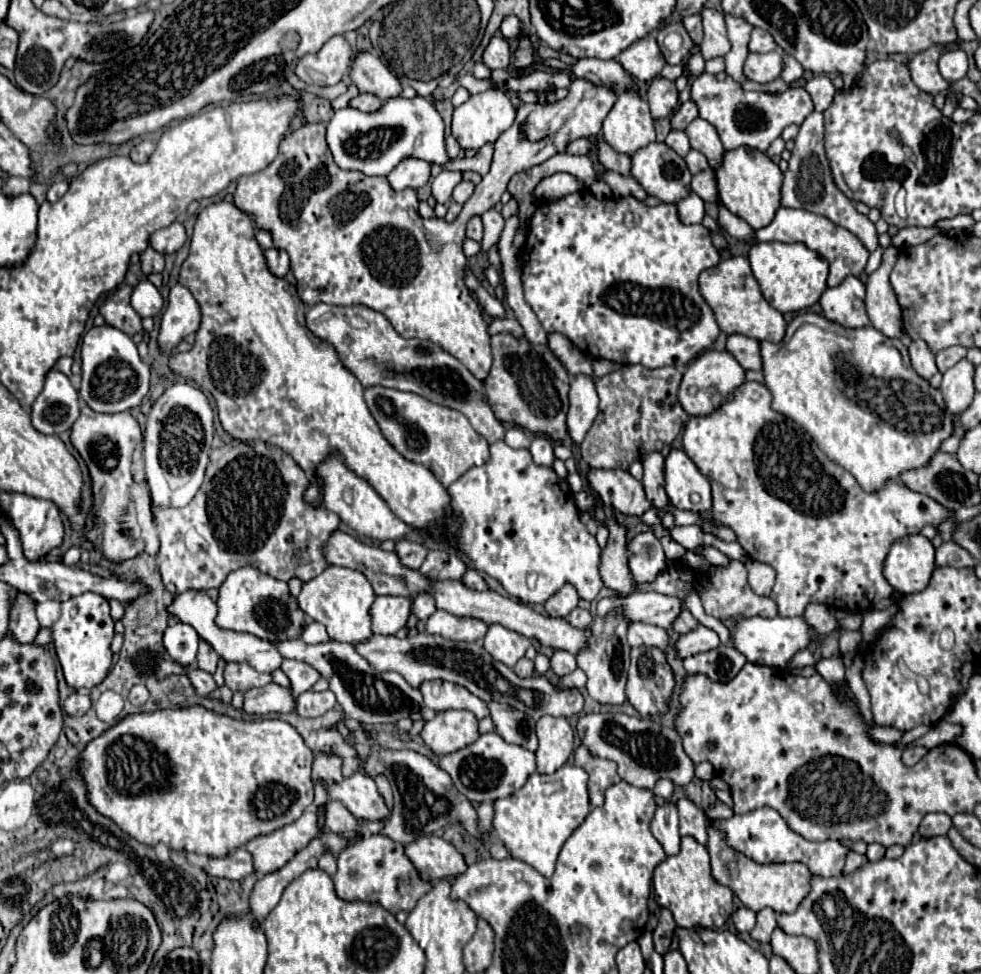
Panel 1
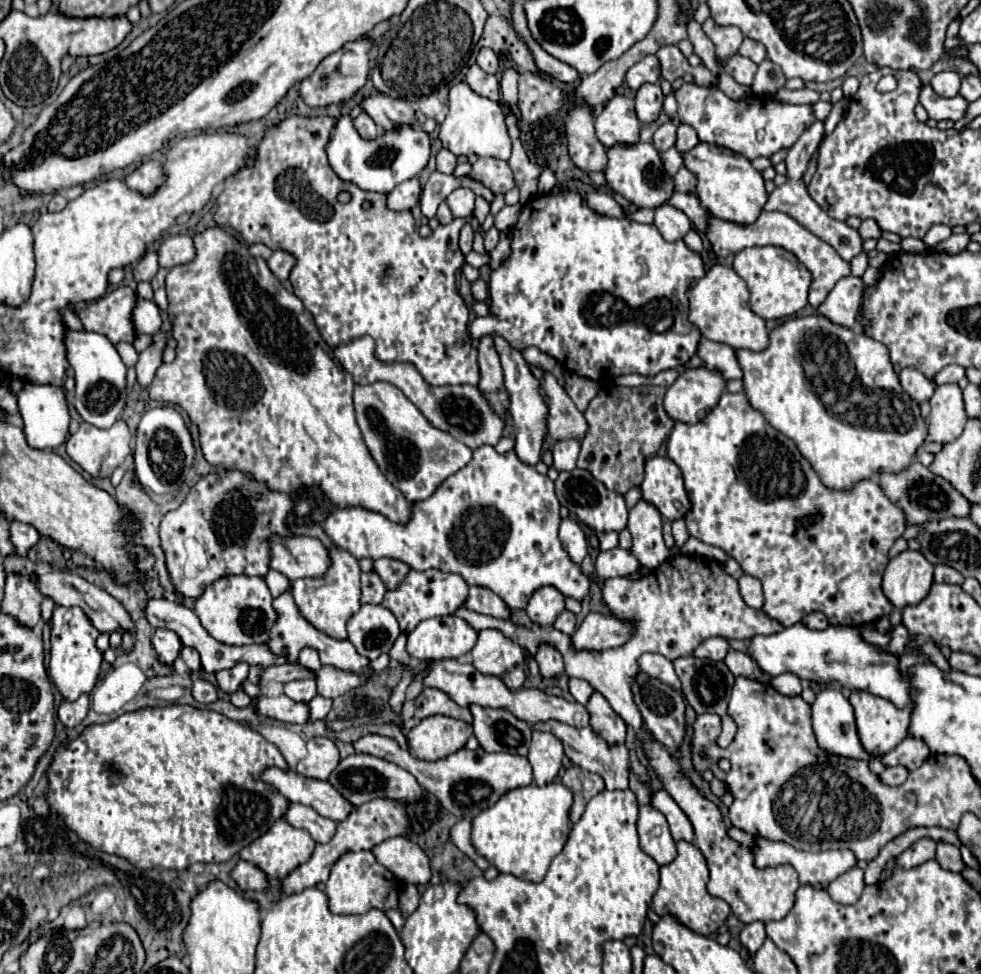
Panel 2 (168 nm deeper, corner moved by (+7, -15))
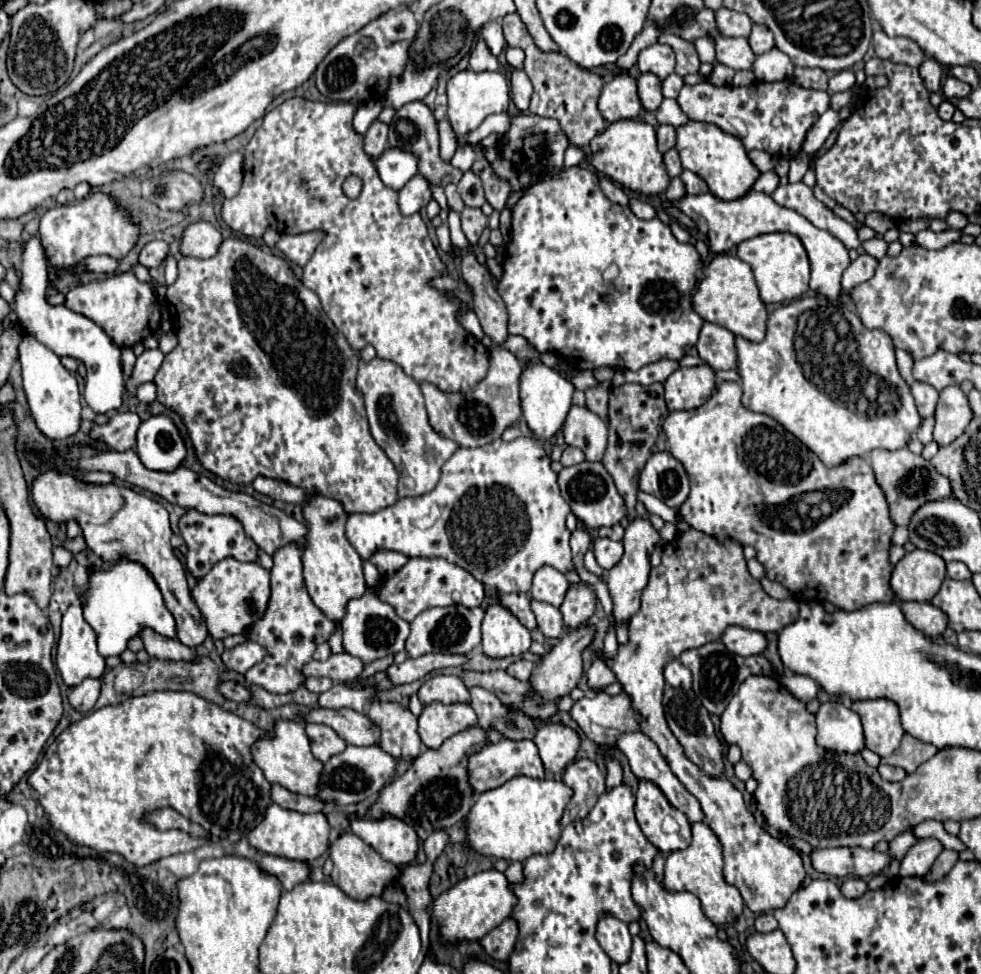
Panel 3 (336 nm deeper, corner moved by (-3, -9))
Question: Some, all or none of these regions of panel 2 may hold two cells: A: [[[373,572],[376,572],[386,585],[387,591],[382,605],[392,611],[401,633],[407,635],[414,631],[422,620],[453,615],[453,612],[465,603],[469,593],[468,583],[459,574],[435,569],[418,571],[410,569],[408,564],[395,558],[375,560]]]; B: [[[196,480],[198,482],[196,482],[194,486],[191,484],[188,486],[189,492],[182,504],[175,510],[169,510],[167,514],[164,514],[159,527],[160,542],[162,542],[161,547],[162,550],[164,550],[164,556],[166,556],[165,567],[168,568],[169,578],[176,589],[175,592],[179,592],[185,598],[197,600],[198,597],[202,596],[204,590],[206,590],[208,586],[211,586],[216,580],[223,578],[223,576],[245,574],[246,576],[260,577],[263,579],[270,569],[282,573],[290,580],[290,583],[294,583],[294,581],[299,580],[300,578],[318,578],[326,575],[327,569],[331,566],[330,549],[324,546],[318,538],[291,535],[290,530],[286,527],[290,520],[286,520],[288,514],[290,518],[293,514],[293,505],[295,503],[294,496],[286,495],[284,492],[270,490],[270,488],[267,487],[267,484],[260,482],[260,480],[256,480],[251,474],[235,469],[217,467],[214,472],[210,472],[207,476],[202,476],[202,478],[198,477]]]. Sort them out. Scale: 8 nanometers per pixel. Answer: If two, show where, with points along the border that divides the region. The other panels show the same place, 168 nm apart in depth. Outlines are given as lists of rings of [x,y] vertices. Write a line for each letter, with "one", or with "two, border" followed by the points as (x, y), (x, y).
A: two, border (411, 569), (396, 588), (387, 591)
B: two, border (290, 535), (273, 536), (270, 539), (269, 565), (271, 568)

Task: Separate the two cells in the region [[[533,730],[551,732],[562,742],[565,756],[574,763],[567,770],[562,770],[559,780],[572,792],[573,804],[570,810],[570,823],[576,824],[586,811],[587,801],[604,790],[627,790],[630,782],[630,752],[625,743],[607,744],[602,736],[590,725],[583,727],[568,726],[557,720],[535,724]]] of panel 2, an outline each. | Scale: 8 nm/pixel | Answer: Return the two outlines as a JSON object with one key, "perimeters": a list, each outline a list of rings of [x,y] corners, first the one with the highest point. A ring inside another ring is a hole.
{"perimeters":[[[[557,720],[535,724],[533,730],[551,732],[562,742],[565,756],[568,756],[575,766],[579,766],[590,773],[596,773],[603,778],[605,790],[627,790],[630,782],[630,752],[625,743],[607,744],[602,736],[595,732],[590,725],[583,727],[568,726]]],[[[575,765],[562,770],[559,780],[572,792],[573,804],[569,817],[570,823],[576,824],[586,811],[587,801],[605,790],[605,782],[600,775]]]]}

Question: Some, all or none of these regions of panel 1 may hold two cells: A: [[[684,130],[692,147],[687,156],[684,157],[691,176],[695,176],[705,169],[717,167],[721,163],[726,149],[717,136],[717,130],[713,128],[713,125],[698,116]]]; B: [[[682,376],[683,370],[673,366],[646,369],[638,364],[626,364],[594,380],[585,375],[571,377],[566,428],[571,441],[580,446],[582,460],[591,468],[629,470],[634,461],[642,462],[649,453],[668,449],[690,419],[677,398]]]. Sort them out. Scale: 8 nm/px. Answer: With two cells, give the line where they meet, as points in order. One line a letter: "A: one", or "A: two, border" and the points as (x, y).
A: two, border (692, 148), (698, 150), (706, 158), (710, 167)
B: two, border (594, 380), (594, 388), (598, 399), (597, 414), (580, 442), (580, 446)

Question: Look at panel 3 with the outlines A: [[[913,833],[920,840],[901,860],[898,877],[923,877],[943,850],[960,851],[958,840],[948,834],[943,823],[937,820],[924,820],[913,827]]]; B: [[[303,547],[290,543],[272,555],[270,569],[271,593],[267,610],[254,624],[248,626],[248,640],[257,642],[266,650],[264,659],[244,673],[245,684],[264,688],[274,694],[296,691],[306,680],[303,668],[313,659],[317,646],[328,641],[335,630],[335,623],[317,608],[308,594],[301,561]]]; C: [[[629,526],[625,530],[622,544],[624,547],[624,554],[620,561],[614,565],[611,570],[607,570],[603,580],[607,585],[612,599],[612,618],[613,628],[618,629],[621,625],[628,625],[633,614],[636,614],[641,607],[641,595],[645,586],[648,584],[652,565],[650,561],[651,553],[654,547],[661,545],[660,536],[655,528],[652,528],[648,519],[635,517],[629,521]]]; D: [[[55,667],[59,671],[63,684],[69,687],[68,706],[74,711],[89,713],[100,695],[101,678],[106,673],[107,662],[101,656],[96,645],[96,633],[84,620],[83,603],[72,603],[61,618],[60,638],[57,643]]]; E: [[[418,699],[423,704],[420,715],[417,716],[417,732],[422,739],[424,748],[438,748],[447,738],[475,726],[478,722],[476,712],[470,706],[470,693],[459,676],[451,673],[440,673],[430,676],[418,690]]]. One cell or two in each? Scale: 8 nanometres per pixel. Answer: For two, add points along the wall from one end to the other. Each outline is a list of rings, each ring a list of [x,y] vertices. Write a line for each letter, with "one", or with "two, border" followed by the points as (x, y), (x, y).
A: two, border (920, 840), (924, 837), (934, 837), (945, 848)
B: one
C: one
D: two, border (100, 679), (98, 677), (85, 677), (76, 685), (69, 687)
E: two, border (468, 703), (455, 702), (446, 704), (441, 701), (432, 701), (423, 705)

